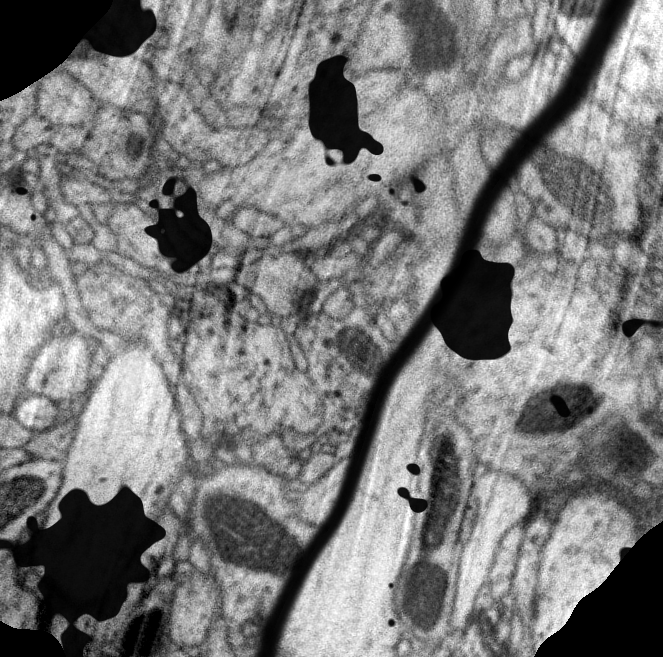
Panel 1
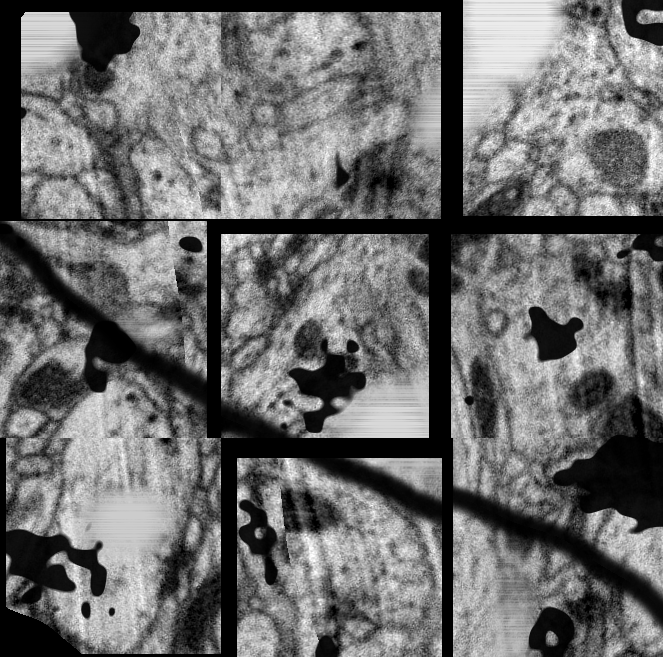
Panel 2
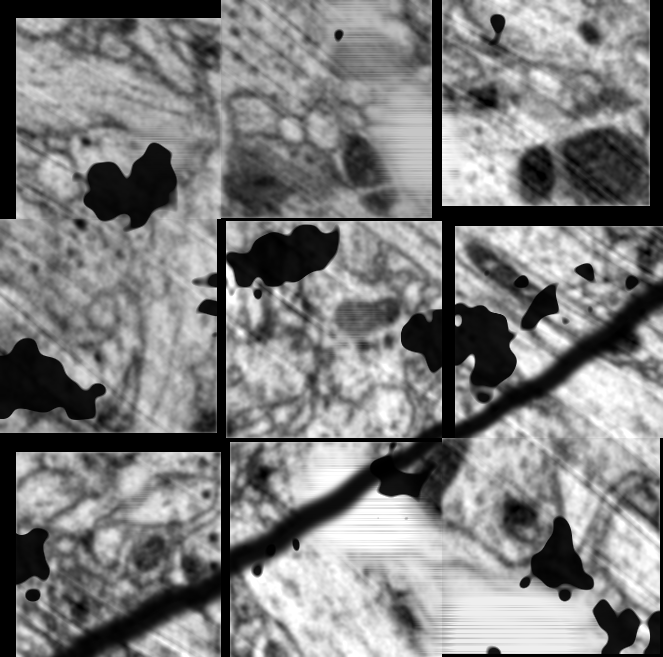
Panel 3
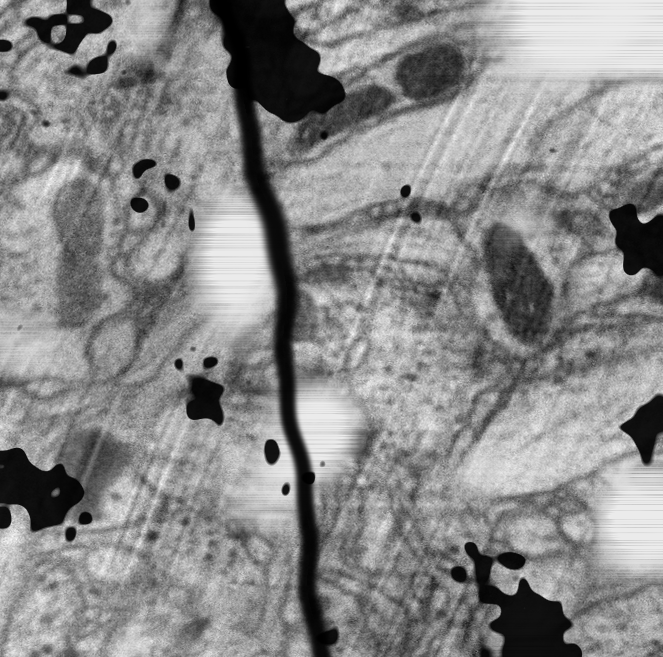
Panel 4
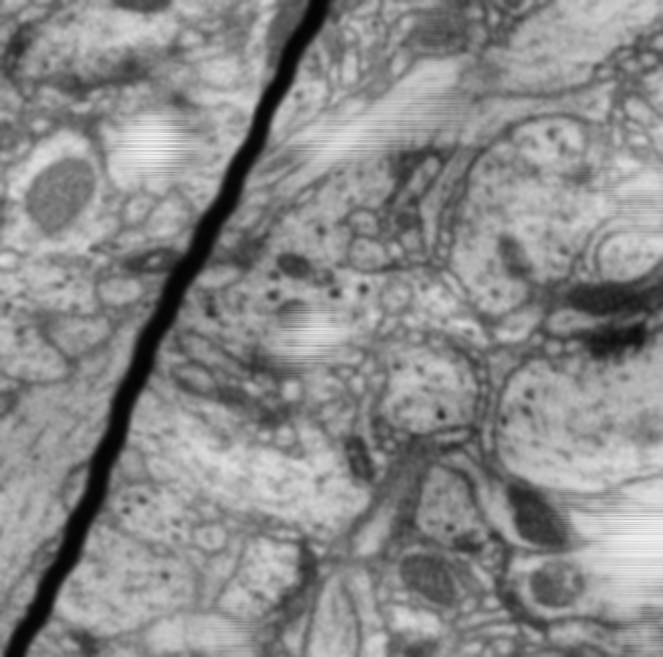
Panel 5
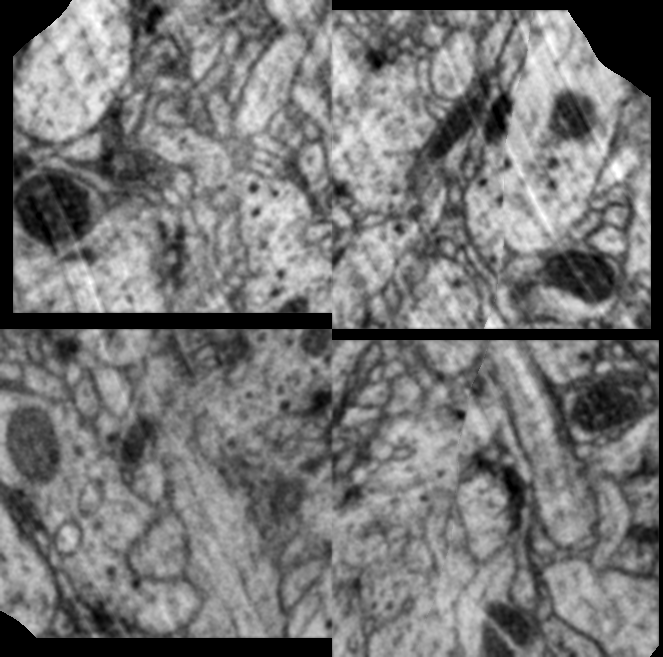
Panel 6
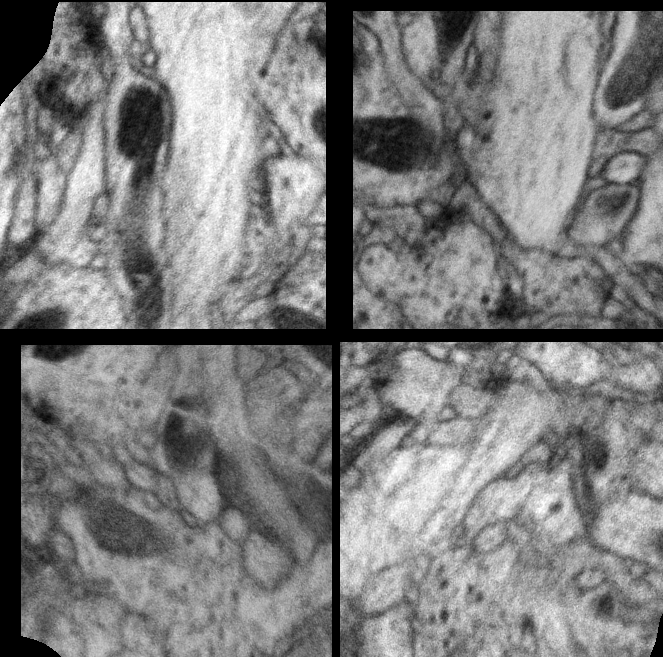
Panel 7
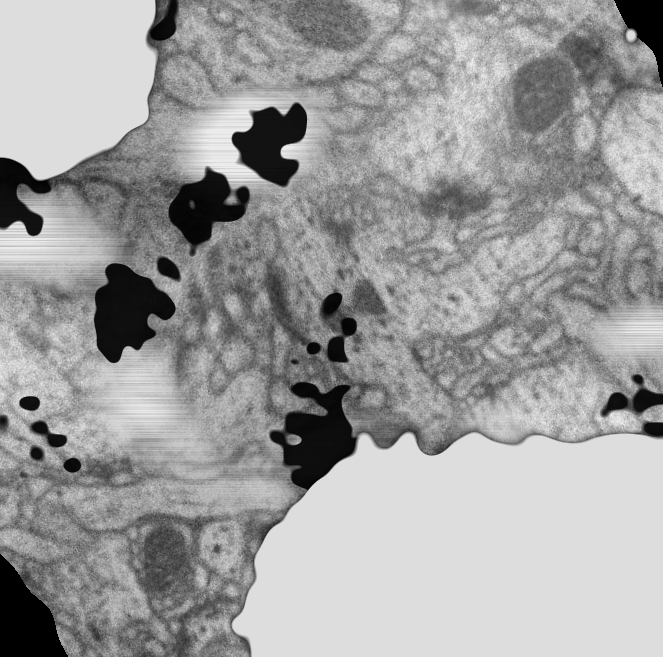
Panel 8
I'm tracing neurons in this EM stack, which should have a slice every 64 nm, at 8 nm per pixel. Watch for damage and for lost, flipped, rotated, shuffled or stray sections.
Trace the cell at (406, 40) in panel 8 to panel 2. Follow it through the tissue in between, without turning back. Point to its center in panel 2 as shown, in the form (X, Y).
(602, 209)

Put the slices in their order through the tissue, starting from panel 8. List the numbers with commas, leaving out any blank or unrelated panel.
8, 6, 5, 2, 3, 7, 1, 4

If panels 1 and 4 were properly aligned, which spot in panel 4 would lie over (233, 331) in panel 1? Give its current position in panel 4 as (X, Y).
(387, 417)

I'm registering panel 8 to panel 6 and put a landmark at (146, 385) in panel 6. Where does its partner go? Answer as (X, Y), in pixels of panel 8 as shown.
(341, 148)

